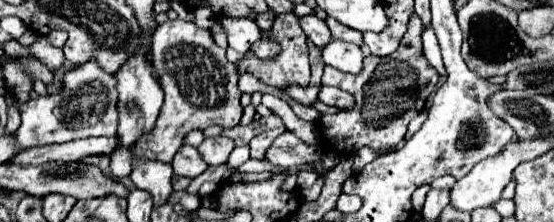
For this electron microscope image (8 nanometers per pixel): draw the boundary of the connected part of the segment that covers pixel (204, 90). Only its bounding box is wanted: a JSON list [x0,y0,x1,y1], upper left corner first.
[110,19,242,179]

